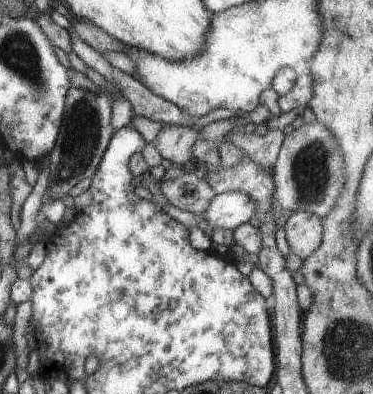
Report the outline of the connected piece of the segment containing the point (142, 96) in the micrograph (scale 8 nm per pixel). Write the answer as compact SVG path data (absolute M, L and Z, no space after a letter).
M70 27L68 31L70 31L71 46L74 53L76 53L88 67L92 67L92 69L98 71L107 82L113 84L123 96L132 103L134 116L146 117L146 119L158 121L158 123L161 124L182 124L183 126L190 127L190 118L192 117L190 114L184 113L179 107L176 107L176 104L170 103L164 98L157 96L154 92L151 92L142 82L139 82L128 72L123 72L119 68L112 66L103 54L86 44L86 42L74 32L72 27Z

